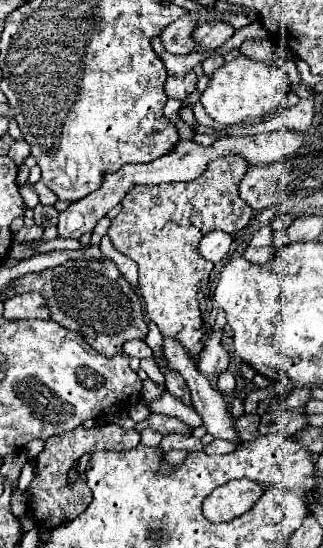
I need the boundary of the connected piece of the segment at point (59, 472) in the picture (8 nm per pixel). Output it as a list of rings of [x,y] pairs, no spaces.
[[[106,423],[92,429],[84,429],[80,425],[72,429],[72,433],[64,433],[48,439],[44,451],[36,457],[38,473],[28,487],[28,491],[32,493],[32,497],[28,499],[28,513],[34,517],[36,525],[44,529],[56,529],[58,525],[76,519],[90,505],[93,495],[86,482],[80,478],[74,483],[68,483],[68,471],[72,469],[72,465],[76,465],[76,461],[82,455],[90,455],[94,451],[126,451],[126,449],[134,449],[138,443],[140,443],[140,433],[136,433],[134,429],[124,429],[116,423]]]

